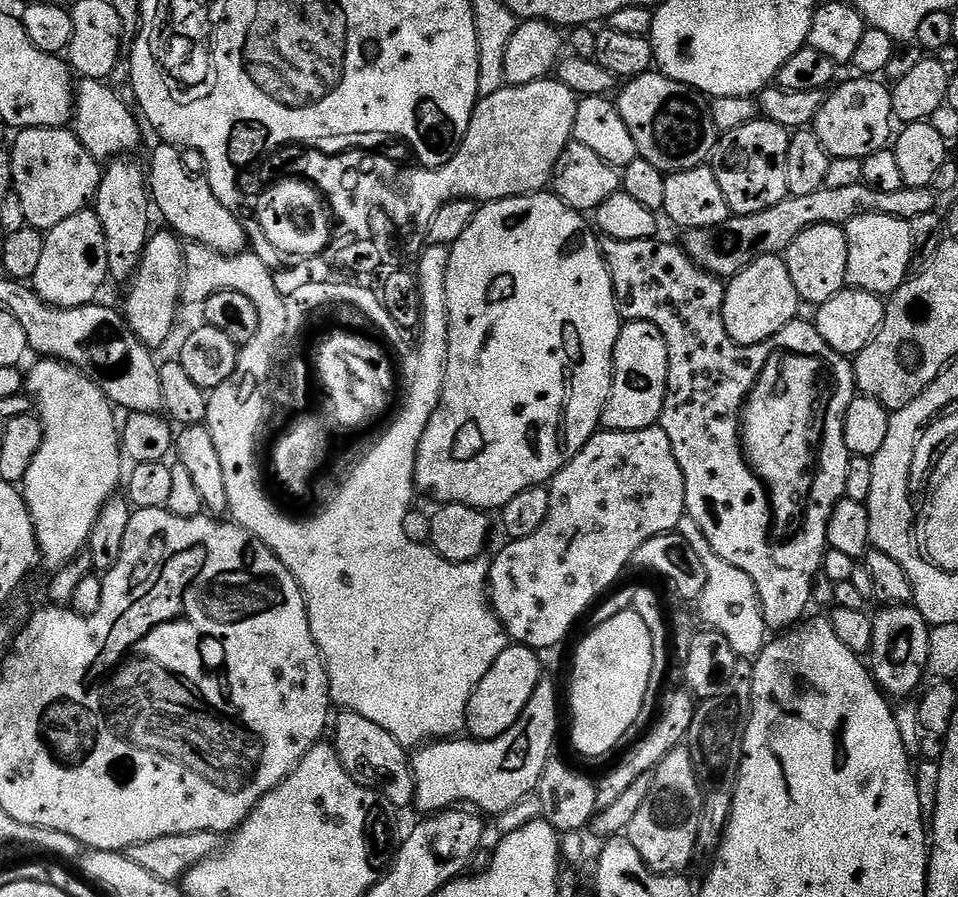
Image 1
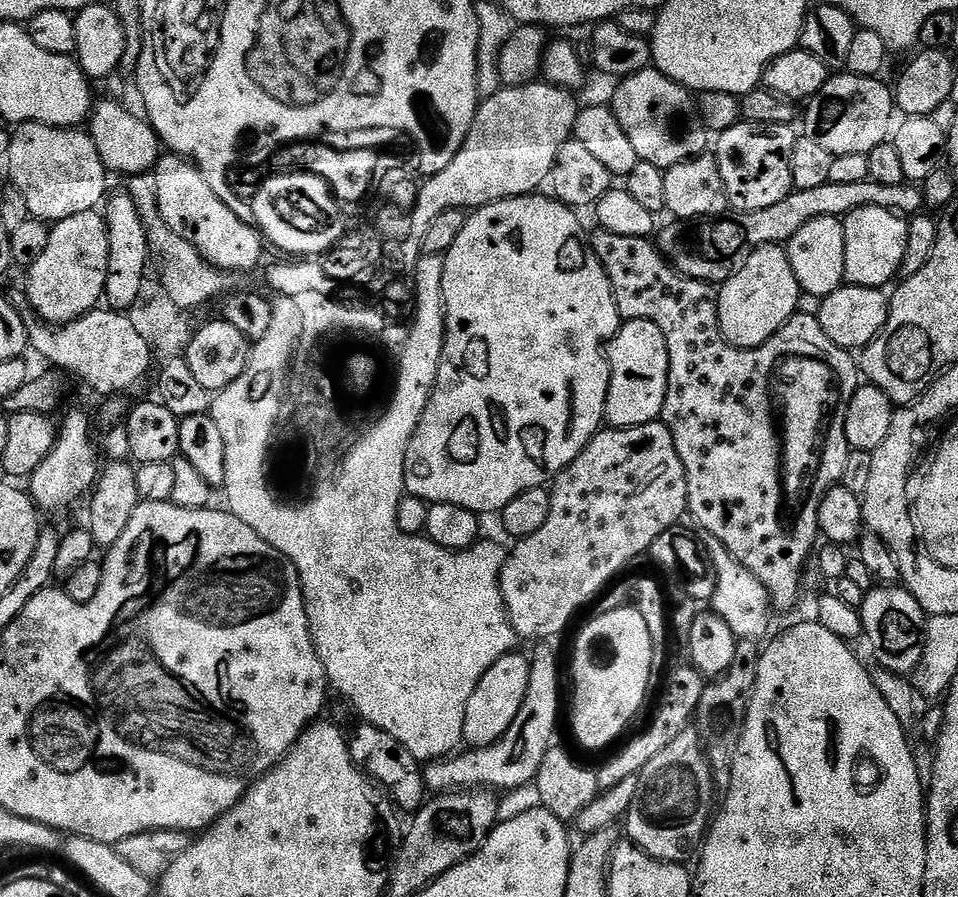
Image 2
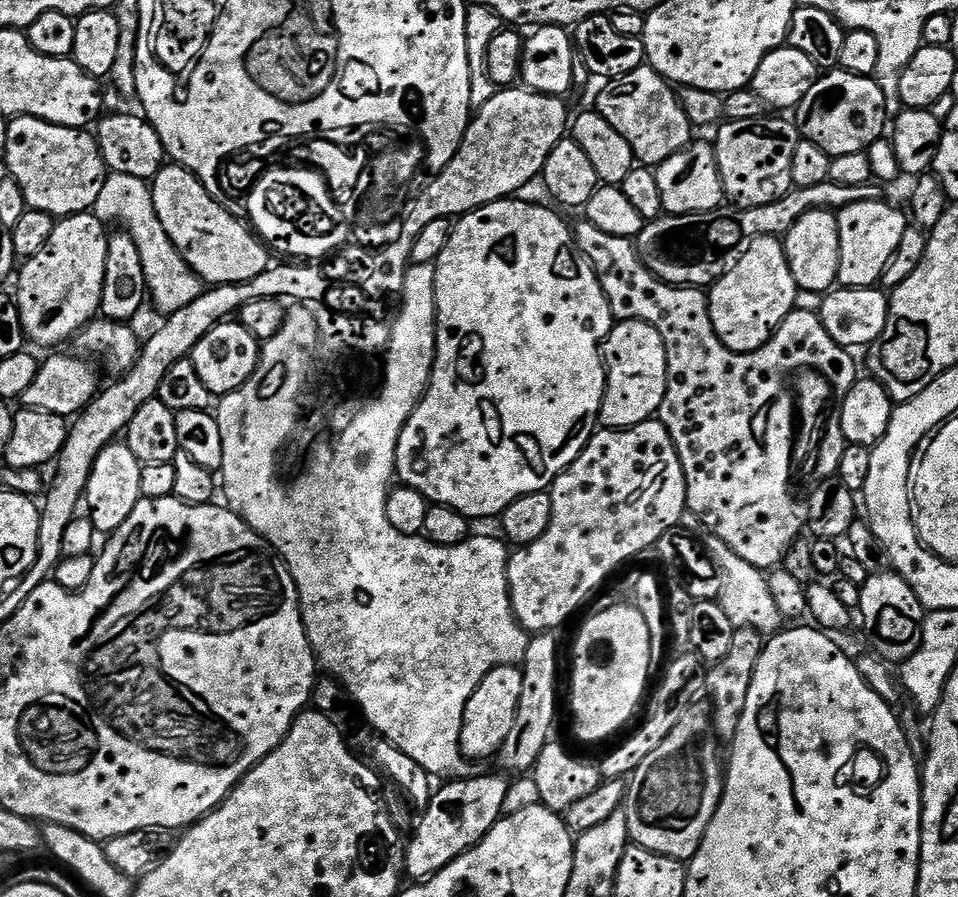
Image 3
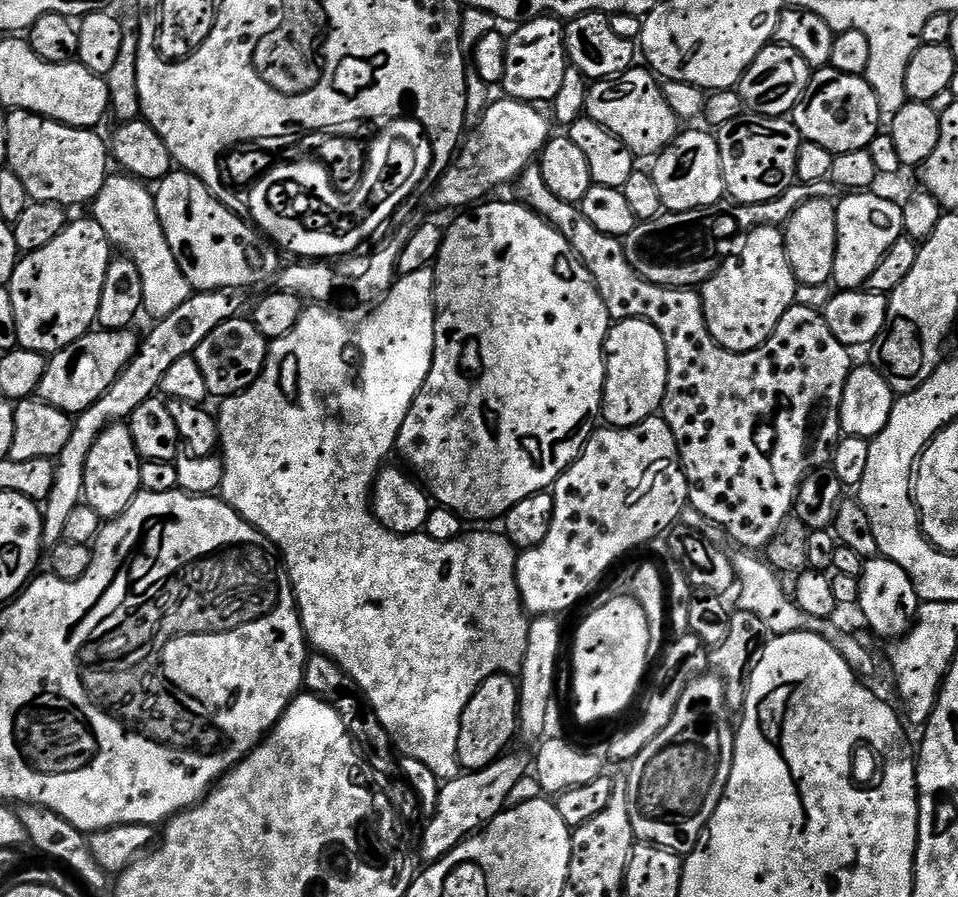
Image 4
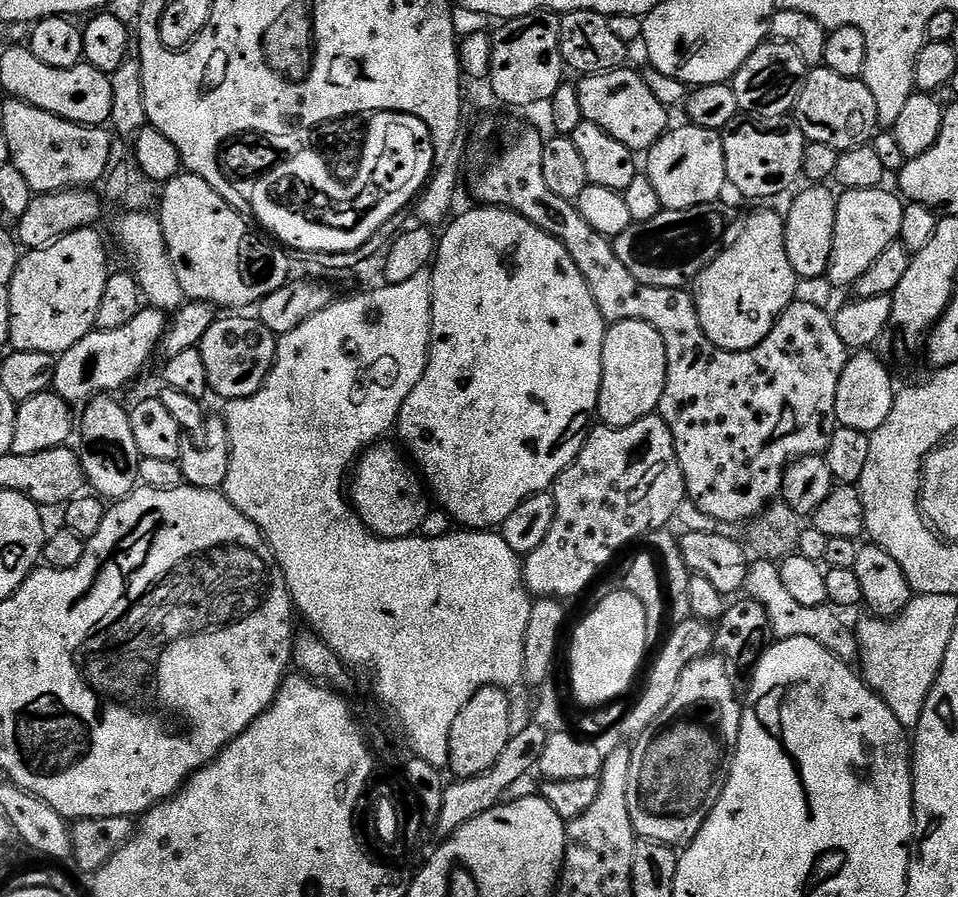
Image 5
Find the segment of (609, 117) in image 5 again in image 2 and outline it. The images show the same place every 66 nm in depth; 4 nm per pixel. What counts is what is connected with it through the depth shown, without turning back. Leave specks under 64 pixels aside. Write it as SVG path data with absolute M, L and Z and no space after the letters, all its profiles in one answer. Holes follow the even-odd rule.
M652 66L623 77L617 84L620 85L612 92L610 107L640 160L667 170L709 151L710 133L700 115L697 97L689 89Z

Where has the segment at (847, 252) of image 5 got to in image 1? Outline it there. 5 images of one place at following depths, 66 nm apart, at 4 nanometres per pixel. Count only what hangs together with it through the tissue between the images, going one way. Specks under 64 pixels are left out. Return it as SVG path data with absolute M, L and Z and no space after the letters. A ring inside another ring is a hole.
M861 212L851 222L843 225L848 243L846 258L847 287L872 292L878 297L887 298L897 292L904 281L909 279L912 267L912 225L882 214Z

